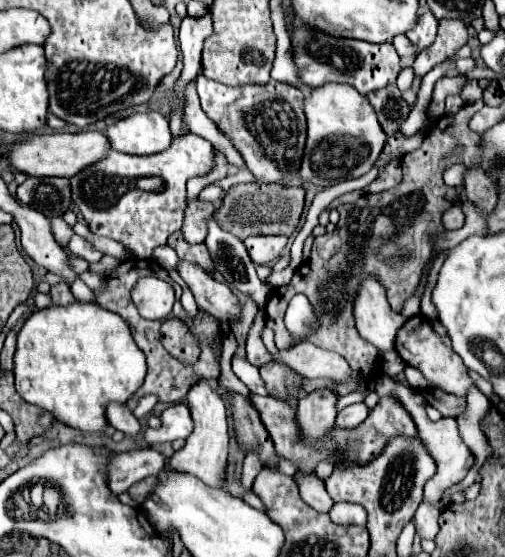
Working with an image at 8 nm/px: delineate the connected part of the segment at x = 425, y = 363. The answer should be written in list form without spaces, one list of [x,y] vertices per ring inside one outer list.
[[[420,313],[414,315],[414,317],[410,317],[410,319],[402,325],[400,333],[396,335],[396,351],[398,351],[398,355],[400,355],[408,365],[420,369],[422,375],[424,375],[428,381],[432,381],[438,389],[442,389],[442,391],[446,391],[446,393],[464,397],[466,391],[468,391],[468,387],[474,385],[472,379],[468,377],[466,367],[464,367],[464,363],[460,361],[460,357],[456,357],[456,353],[452,353],[450,337],[440,337],[440,335],[432,329],[430,321],[428,321],[424,315],[420,315]]]

